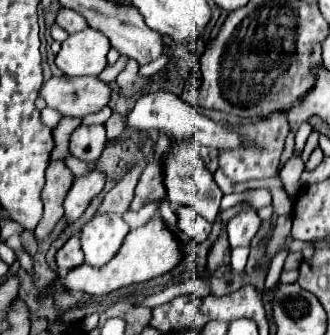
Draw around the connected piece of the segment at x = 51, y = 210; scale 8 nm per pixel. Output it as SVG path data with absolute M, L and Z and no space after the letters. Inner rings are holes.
M49 163L47 183L45 183L43 195L41 195L45 213L39 221L39 225L35 227L37 243L43 243L51 235L57 221L63 217L63 201L65 201L65 195L69 193L69 187L73 185L73 179L75 177L65 163Z

